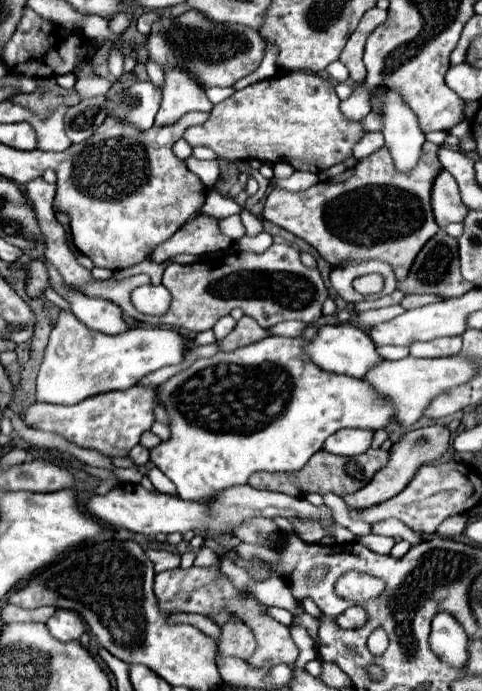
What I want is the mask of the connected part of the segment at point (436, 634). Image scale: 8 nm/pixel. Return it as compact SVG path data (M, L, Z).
M438 612L432 618L430 646L448 664L462 666L466 662L466 632L462 624L448 612Z

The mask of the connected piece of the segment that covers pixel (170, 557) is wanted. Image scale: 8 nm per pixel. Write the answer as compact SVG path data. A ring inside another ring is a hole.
M156 548L146 550L146 554L154 562L156 572L164 572L164 570L180 566L180 554L174 554L174 552L168 552L168 550L156 550Z

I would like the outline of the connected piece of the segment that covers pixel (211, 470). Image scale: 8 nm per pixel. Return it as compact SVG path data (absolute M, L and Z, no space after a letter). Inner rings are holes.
M268 336L262 338L254 344L248 344L244 348L232 350L232 352L218 352L214 354L214 358L198 358L192 366L188 366L186 370L182 370L180 374L172 376L172 380L166 380L164 384L158 386L158 402L164 406L168 418L170 418L170 438L160 442L156 448L150 450L150 460L176 484L178 488L178 496L182 500L192 500L192 502L210 502L218 492L232 488L232 486L242 486L248 484L248 478L258 472L258 470L268 470L268 472L294 472L300 470L314 452L318 452L324 444L324 440L334 434L336 430L342 428L370 428L370 430L380 430L386 428L388 422L392 420L392 406L374 394L374 390L362 382L356 380L352 376L340 376L340 374L328 374L324 370L320 370L316 364L312 364L302 346L306 344L306 340L302 338L282 338L282 336Z

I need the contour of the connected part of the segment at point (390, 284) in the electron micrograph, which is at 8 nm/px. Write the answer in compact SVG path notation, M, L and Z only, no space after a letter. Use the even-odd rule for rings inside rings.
M366 260L366 262L342 262L338 266L334 266L330 270L330 284L332 288L338 292L338 296L342 296L346 302L350 304L356 304L356 302L362 302L362 300L378 300L382 296L388 296L394 292L394 284L398 284L396 276L394 276L394 270L388 262L382 262L382 260ZM370 272L378 272L384 276L386 284L384 284L384 290L374 294L374 296L362 296L358 294L354 288L352 288L352 280L360 274L370 274Z

